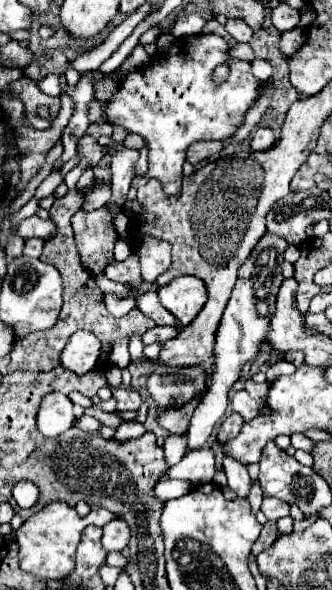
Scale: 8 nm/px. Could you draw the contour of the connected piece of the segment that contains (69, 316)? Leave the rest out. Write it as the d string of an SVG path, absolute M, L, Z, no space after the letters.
M69 187L69 193L63 199L57 199L53 207L49 209L51 219L57 223L57 235L45 241L41 261L51 263L61 273L61 279L63 279L63 309L61 309L57 323L69 325L71 329L89 329L97 335L101 343L115 343L119 337L141 335L149 331L151 327L155 327L155 323L147 315L143 315L139 309L133 309L125 319L115 319L113 315L109 315L103 303L103 293L97 287L93 273L81 265L79 251L73 239L73 227L71 227L71 215L81 209L81 203L83 203L83 197L75 191L75 187Z

